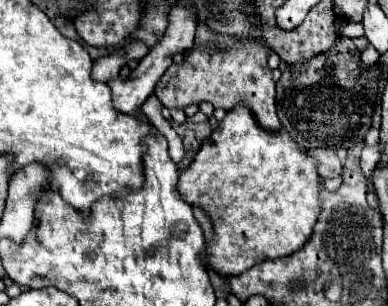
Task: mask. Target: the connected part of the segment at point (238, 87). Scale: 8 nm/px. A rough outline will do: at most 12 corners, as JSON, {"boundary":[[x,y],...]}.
{"boundary":[[198,26],[154,93],[169,109],[242,102],[274,134],[276,83],[258,42]]}

